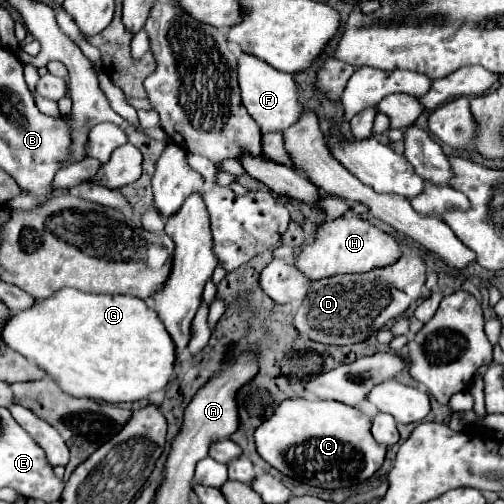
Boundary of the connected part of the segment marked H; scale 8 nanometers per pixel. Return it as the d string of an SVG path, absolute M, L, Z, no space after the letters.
M338 217L334 221L324 221L322 225L318 225L314 241L298 249L294 265L298 265L298 271L302 271L306 279L316 281L340 273L364 273L374 267L384 267L394 263L394 259L398 259L400 255L400 245L392 235L372 227L368 221L360 217Z

